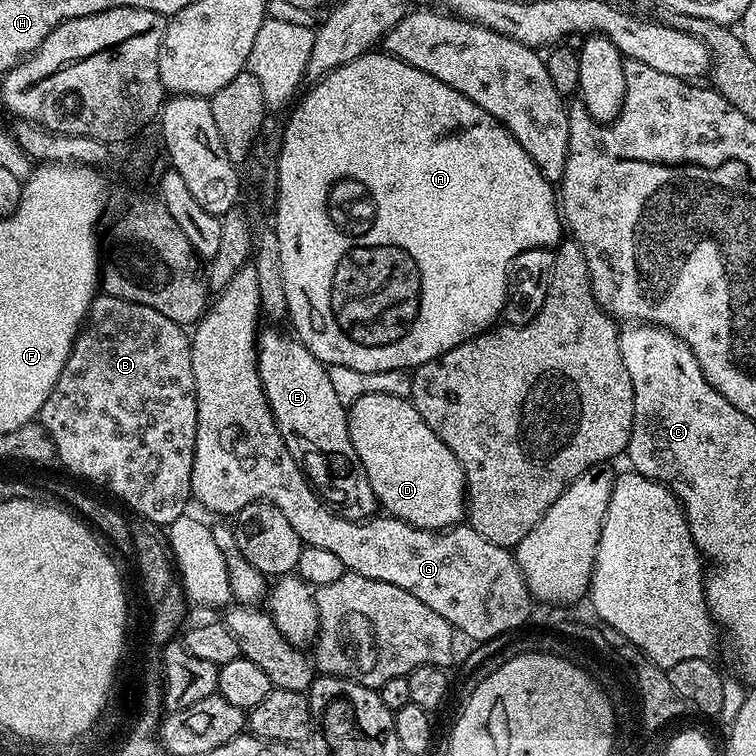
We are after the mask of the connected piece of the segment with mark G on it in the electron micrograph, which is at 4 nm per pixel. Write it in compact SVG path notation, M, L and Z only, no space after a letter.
M246 266L242 270L238 270L238 274L230 280L223 292L219 293L209 303L204 315L200 317L195 325L194 331L196 333L194 331L191 333L194 386L196 387L196 401L198 402L198 434L194 442L194 466L192 467L192 500L195 503L200 503L204 508L209 508L212 512L217 512L220 516L228 516L228 518L235 517L236 513L251 504L259 504L261 502L273 504L278 510L282 510L282 514L286 514L286 522L290 522L290 526L294 526L294 534L298 534L301 544L322 546L322 550L330 550L337 558L342 558L342 566L347 571L354 574L362 574L362 578L374 578L374 582L390 582L390 586L398 586L398 590L406 590L406 594L414 594L414 598L418 598L418 602L426 602L426 606L430 606L430 610L434 610L434 614L442 614L442 618L446 618L446 622L451 624L459 635L461 632L462 635L469 636L472 640L496 640L499 636L504 636L507 632L512 632L515 628L522 627L527 622L528 615L532 612L534 597L528 591L524 575L520 572L519 566L516 565L515 555L509 549L502 546L494 546L490 542L486 542L486 538L482 538L482 534L478 534L474 529L467 526L453 526L443 530L416 528L412 524L407 524L396 519L395 516L387 514L377 514L367 520L342 520L329 505L325 504L316 495L312 485L308 483L303 467L297 464L296 459L290 454L290 450L274 422L274 414L270 410L268 399L264 393L264 387L260 381L258 362L256 361L258 333L262 328L260 320L262 321L262 313L260 310L260 295L258 294L256 270L255 267Z

